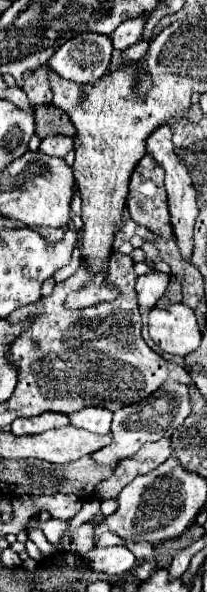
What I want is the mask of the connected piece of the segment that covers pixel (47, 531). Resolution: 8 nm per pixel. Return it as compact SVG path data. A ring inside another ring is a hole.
M32 517L32 519L28 521L28 527L38 527L38 529L42 529L42 533L48 537L48 541L50 541L52 545L58 545L62 533L64 533L66 527L68 527L68 521L60 521L60 519L40 521L38 517Z

